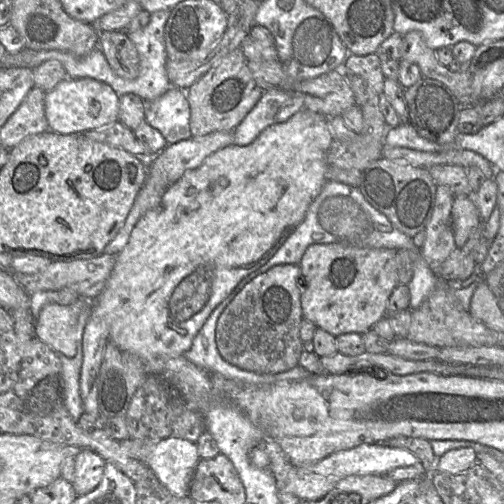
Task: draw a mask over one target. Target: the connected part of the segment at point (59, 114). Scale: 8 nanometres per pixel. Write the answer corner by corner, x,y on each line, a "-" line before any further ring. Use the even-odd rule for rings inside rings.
66,77
54,89
46,92
44,110
49,130
63,135
81,134
119,121
119,96
103,82

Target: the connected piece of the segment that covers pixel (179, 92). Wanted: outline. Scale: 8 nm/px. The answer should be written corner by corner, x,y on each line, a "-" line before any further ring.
171,86
157,99
144,101
145,121
162,134
168,145
192,137
186,90

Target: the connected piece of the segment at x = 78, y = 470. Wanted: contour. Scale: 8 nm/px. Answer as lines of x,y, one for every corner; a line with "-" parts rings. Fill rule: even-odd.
82,449
75,457
74,480
71,483
77,496
92,492
101,482
106,461
90,449

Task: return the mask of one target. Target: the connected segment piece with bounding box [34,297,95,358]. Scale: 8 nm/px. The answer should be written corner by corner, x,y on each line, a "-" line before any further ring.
78,297
72,305
62,306
58,303
50,303
45,305
41,309
39,317
34,324
35,336
55,352
62,353
68,358
73,358
77,352
75,333
78,316
81,309
85,305
85,300
92,301
95,299
83,299
82,297

